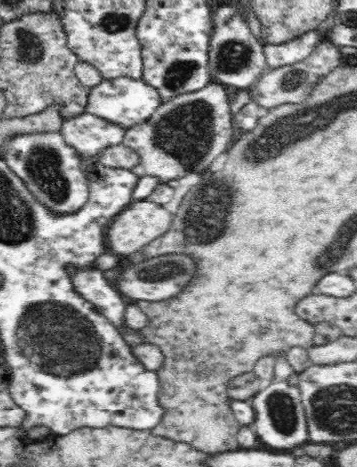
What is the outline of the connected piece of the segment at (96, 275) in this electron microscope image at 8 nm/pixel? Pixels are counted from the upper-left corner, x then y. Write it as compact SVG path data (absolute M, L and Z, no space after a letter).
M91 266L91 270L83 269L83 274L75 274L73 286L79 286L79 295L93 303L113 325L119 329L129 345L141 344L139 333L127 327L125 323L125 300L113 290L113 286L105 280L101 269Z

